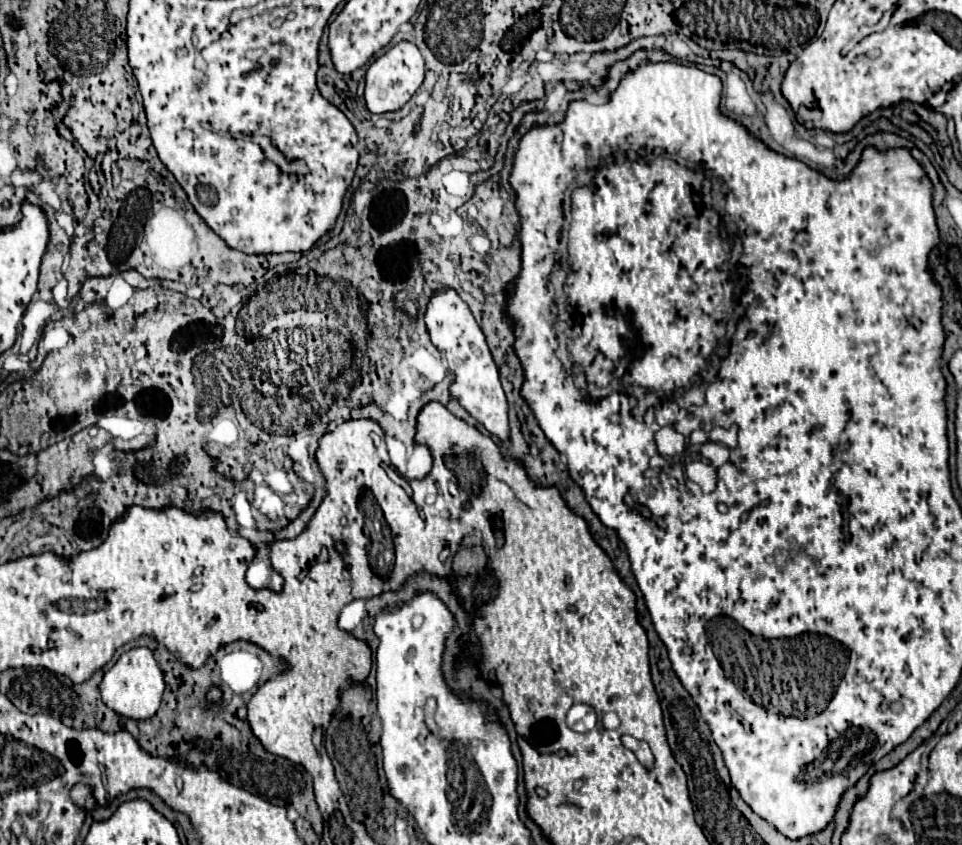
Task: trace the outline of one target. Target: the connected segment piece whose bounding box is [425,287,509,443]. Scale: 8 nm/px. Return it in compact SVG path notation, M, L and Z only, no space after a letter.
M441 287L433 297L429 297L429 305L425 309L425 325L433 345L447 359L449 371L453 373L453 381L449 385L451 395L459 401L459 405L479 421L493 437L507 443L509 441L509 419L507 419L507 399L499 383L499 371L491 357L491 351L485 343L485 335L481 333L477 321L473 319L469 307L461 297L449 289Z

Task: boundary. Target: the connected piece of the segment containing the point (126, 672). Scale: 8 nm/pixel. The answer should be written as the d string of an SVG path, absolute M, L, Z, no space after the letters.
M133 647L129 651L125 651L117 663L105 671L101 683L99 683L99 693L101 699L105 701L105 705L109 705L109 709L113 709L115 713L129 717L129 719L147 719L151 717L161 703L161 695L165 691L165 679L163 673L151 653L151 649L147 647Z

